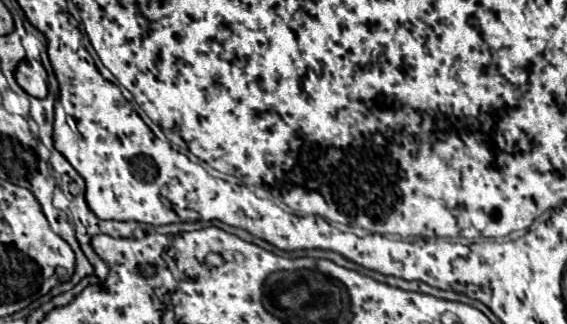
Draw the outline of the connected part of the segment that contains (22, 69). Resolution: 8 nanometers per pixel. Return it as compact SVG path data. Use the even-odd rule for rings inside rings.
M24 59L16 69L18 85L32 97L46 97L48 95L48 77L46 69L36 59Z

